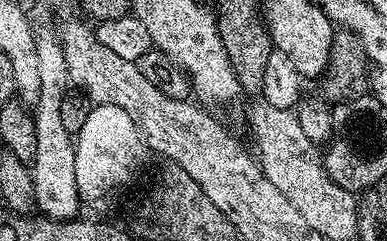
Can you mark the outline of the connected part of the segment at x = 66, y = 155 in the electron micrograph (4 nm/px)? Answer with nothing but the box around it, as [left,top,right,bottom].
[30,26,80,221]

